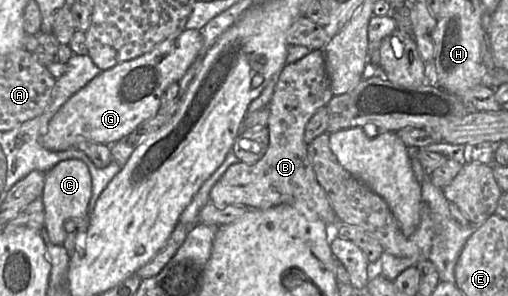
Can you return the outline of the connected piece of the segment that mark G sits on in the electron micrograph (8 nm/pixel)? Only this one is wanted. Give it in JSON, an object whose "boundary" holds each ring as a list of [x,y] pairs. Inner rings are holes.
{"boundary":[[[185,29],[177,35],[161,41],[149,52],[101,71],[73,94],[53,115],[45,133],[39,139],[40,144],[50,151],[64,151],[74,148],[83,141],[112,145],[124,140],[139,124],[158,113],[164,92],[171,83],[177,82],[183,77],[198,56],[202,45],[203,38],[199,30]]]}

